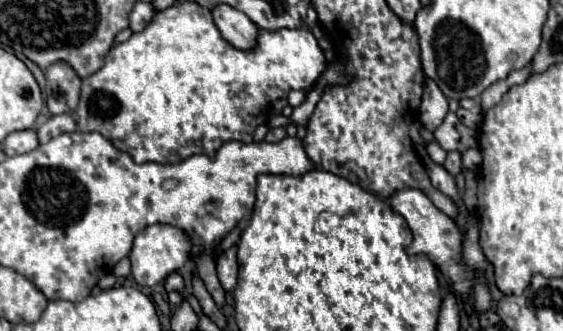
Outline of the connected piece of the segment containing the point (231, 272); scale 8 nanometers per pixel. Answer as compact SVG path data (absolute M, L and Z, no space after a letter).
M231 246L217 258L217 276L221 286L233 292L237 284L237 246Z

